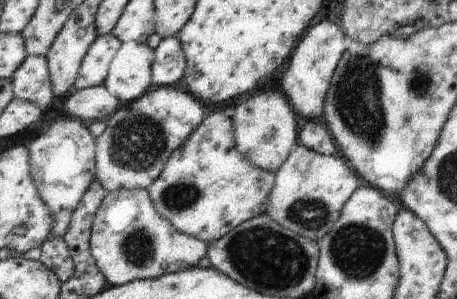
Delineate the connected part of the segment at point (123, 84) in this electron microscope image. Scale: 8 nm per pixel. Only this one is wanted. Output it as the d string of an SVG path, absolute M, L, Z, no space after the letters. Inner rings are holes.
M121 43L110 62L104 87L122 104L142 97L153 87L150 79L154 58L148 44Z

